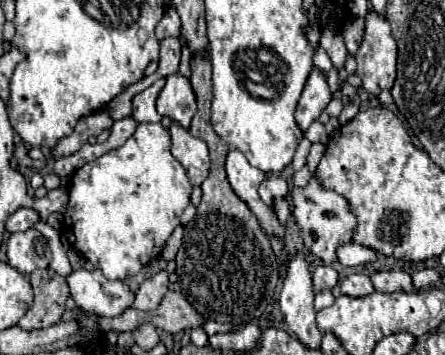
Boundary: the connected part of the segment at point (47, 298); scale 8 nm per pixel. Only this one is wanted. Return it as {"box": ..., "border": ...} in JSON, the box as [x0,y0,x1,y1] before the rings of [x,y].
{"box":[17,269,69,331],"border":[[[37,269],[31,273],[31,285],[35,291],[35,301],[17,325],[25,331],[55,325],[61,319],[65,299],[69,297],[67,281],[53,269]]]}

